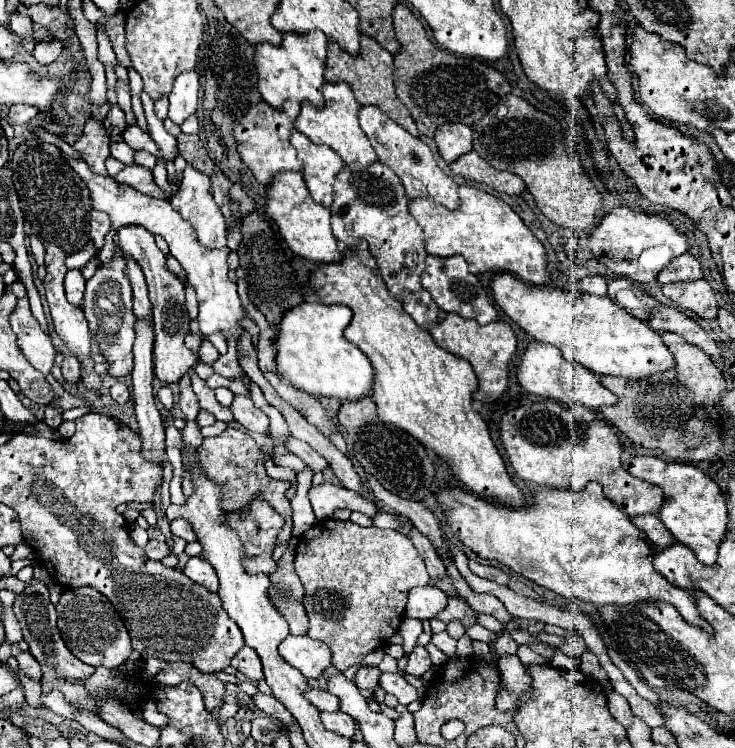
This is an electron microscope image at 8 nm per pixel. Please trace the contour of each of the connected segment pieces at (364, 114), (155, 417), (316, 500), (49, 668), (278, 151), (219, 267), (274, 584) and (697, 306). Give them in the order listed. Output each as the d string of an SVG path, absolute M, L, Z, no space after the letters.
M361 106L359 110L359 126L367 134L371 146L375 148L379 160L387 164L401 180L405 192L409 198L421 198L421 196L431 196L437 204L443 204L447 208L457 208L459 196L457 196L457 184L437 166L433 160L433 154L425 142L409 134L405 128L389 120L377 106Z
M141 318L135 320L135 346L133 346L133 354L135 354L135 368L131 372L131 380L133 380L133 402L135 402L135 414L137 414L137 422L139 422L139 436L143 440L143 456L147 460L153 460L157 464L161 464L165 460L165 430L163 430L163 420L159 414L159 408L155 406L155 396L153 396L153 324L149 324L149 320Z
M331 484L311 486L309 498L311 498L311 504L313 504L317 520L333 518L333 512L337 508L357 510L357 512L369 516L369 518L377 516L381 512L375 502L367 500L359 492L353 492L353 490L347 490L347 488L341 488L341 486L331 486Z
M35 580L29 582L25 592L17 594L13 610L15 610L15 616L21 624L21 628L23 628L23 638L27 640L31 654L39 660L39 664L43 668L43 678L41 678L43 688L61 688L61 692L65 692L65 698L71 704L81 704L81 708L89 708L89 710L97 712L95 702L87 700L85 688L81 688L81 680L89 678L95 672L95 668L77 660L69 652L69 648L65 646L65 642L61 638L61 632L57 628L57 612L55 612L55 606L49 600L47 586L43 582L35 582Z
M289 100L281 110L271 108L267 102L257 102L247 108L247 112L233 124L233 138L237 140L237 152L241 160L249 166L257 182L267 186L277 172L301 170L301 160L295 148L289 144L289 134L293 132L295 118L299 114L299 102Z
M63 156L63 158L77 172L77 176L81 176L81 180L87 184L93 208L107 212L115 230L119 230L123 226L143 226L147 232L151 232L153 236L161 236L169 244L169 254L179 260L179 264L187 272L187 282L193 284L197 290L199 330L205 336L219 330L225 334L225 338L235 336L239 340L241 332L243 332L239 322L245 316L245 310L241 308L241 302L237 296L237 284L231 282L227 276L227 270L229 270L227 268L227 256L231 250L227 246L219 248L219 250L211 250L211 248L201 246L197 236L195 236L193 226L171 206L171 202L145 196L131 186L119 184L113 176L95 174L85 164L85 160L81 160L81 158L71 158L71 156Z
M289 548L283 554L283 562L279 566L277 572L273 572L269 576L271 580L271 588L269 592L269 600L271 604L277 608L277 612L287 620L289 624L289 632L291 634L307 634L309 630L309 620L303 608L303 584L293 568L293 550Z
M705 280L665 284L661 292L681 310L689 310L703 320L717 318L717 310L719 310L717 298L715 298L713 288Z

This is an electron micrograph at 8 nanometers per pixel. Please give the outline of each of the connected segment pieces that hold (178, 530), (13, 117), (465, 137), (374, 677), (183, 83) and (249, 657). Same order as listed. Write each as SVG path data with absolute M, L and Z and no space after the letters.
M179 518L179 520L173 520L173 522L171 522L171 534L173 534L173 536L183 538L185 542L193 542L193 540L197 540L197 536L195 536L195 532L193 532L191 524L189 524L187 520L183 520L183 518Z
M15 104L15 106L11 106L11 110L9 110L9 122L13 122L13 124L27 124L27 122L31 122L37 114L39 114L39 108L35 108L35 106Z
M443 124L435 132L435 144L441 154L441 158L449 164L461 154L467 154L473 150L473 130L465 124Z
M361 666L361 668L357 670L355 684L357 684L357 688L361 688L365 694L369 694L369 690L377 686L379 676L381 676L381 670L379 670L377 666Z
M183 72L183 76L177 76L173 90L169 94L169 118L175 124L181 124L191 114L195 114L197 94L199 94L197 72Z
M245 646L241 652L237 652L237 656L231 660L231 666L237 668L237 672L241 672L243 676L259 682L263 680L263 666L261 666L261 660L257 656L257 652L249 646Z

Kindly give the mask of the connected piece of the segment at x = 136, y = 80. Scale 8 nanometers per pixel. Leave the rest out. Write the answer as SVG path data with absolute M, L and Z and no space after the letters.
M129 68L128 74L131 93L140 95L143 91L143 81L141 76L134 68Z

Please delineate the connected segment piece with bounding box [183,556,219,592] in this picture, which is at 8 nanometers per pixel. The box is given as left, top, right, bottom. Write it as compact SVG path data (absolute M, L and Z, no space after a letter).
M199 556L197 558L189 558L185 570L183 570L193 582L197 584L203 584L207 590L211 592L217 592L219 590L219 580L217 580L217 572L215 568L207 562L207 560L201 560Z

